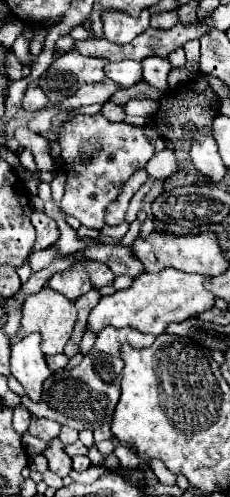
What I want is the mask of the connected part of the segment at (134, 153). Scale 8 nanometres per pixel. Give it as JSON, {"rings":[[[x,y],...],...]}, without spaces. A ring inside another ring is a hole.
{"rings":[[[102,113],[72,115],[58,135],[58,145],[60,157],[64,159],[66,167],[66,195],[62,197],[62,211],[92,229],[104,227],[104,209],[120,195],[122,185],[128,181],[128,177],[134,171],[144,169],[144,165],[154,155],[154,147],[146,139],[142,127],[134,127],[128,123],[112,123],[102,117]],[[84,141],[92,141],[94,145],[98,145],[94,157],[86,165],[78,157],[78,149]]]}

